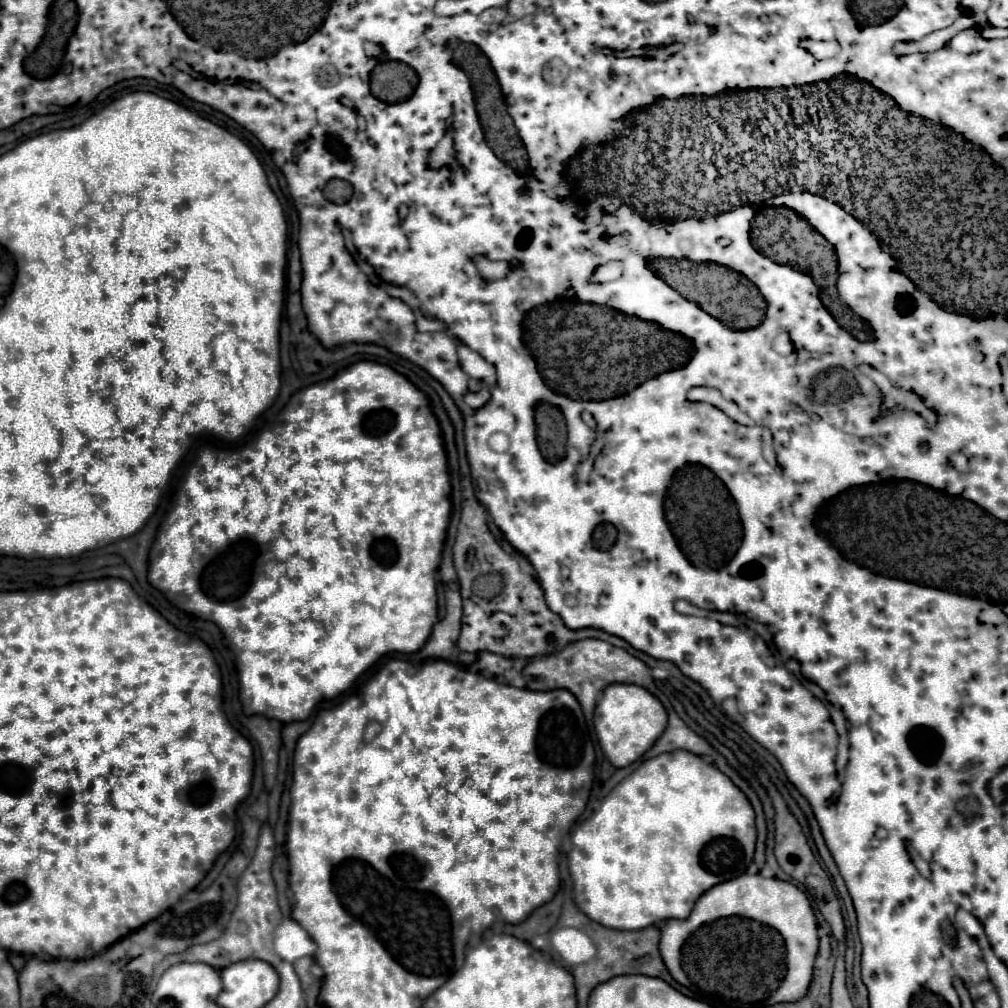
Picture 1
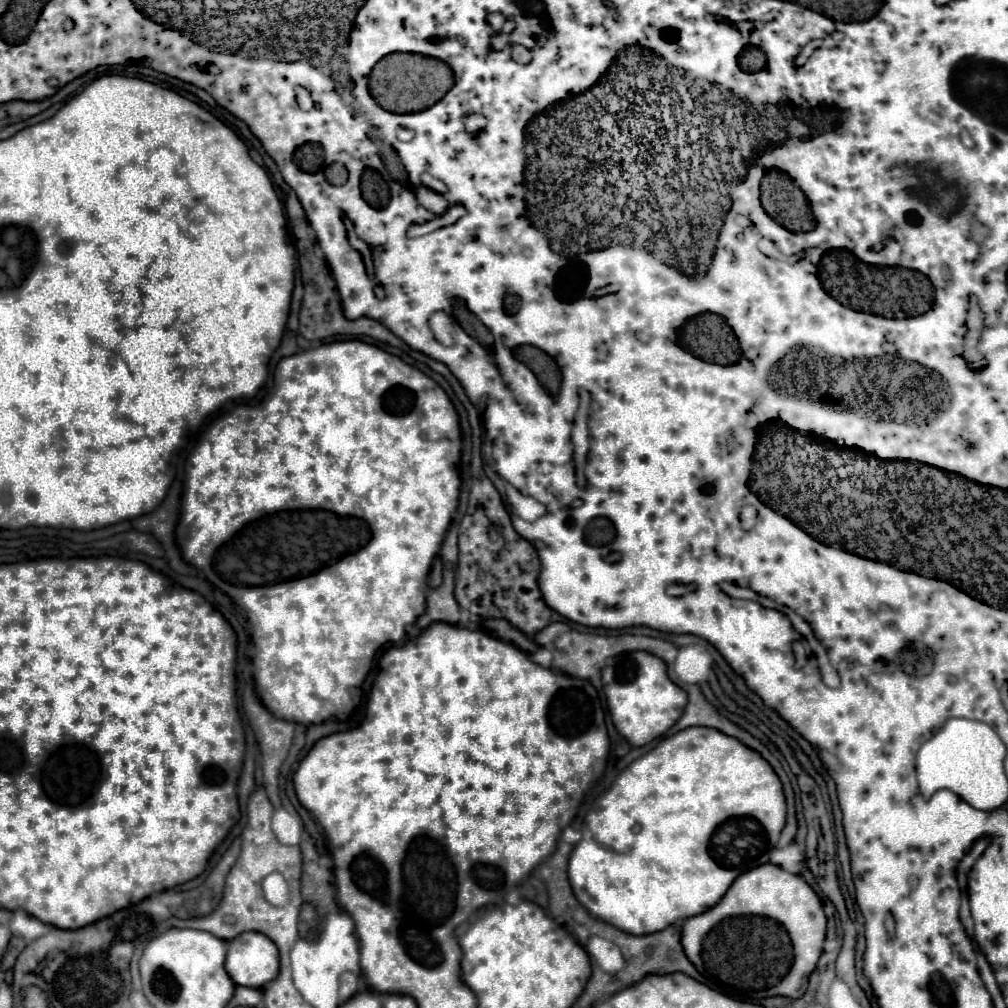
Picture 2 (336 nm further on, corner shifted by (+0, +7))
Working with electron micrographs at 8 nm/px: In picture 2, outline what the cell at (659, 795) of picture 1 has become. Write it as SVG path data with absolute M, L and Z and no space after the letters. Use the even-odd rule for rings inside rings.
M687 727L675 735L665 737L655 749L651 749L647 755L643 755L641 759L631 763L617 777L617 781L609 787L609 791L605 791L593 803L589 815L585 817L583 829L581 829L583 837L569 855L567 867L569 883L571 883L575 897L589 913L615 925L617 929L631 933L631 935L647 935L647 933L663 931L665 927L677 923L679 919L683 921L687 917L699 915L701 911L707 911L725 895L725 891L729 889L729 885L733 883L733 879L737 875L767 863L771 849L779 841L779 833L781 833L783 825L785 825L785 795L783 795L781 781L775 775L775 771L771 769L771 765L759 753L755 753L753 749L739 743L735 737L723 735L721 731L709 729L709 727Z

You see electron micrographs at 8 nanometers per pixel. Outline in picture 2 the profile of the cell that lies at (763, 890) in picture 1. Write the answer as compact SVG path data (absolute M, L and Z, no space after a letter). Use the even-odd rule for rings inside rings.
M765 863L761 867L755 867L753 871L745 871L745 875L739 875L733 881L733 887L729 887L729 891L723 895L721 903L717 903L715 907L711 907L709 911L701 913L701 915L693 915L693 919L685 919L683 927L681 927L681 945L683 951L687 955L687 959L703 973L703 961L701 961L701 941L703 937L709 933L709 929L713 925L717 925L721 919L725 917L735 917L735 915L763 915L763 917L771 917L775 921L779 921L791 937L793 943L793 965L791 969L785 973L785 977L763 991L755 991L755 997L775 997L775 995L785 995L785 997L801 997L805 987L807 987L807 979L811 975L811 971L815 969L819 955L823 951L823 941L825 941L825 913L821 907L819 897L815 895L815 891L799 877L793 873L787 873L785 869Z

